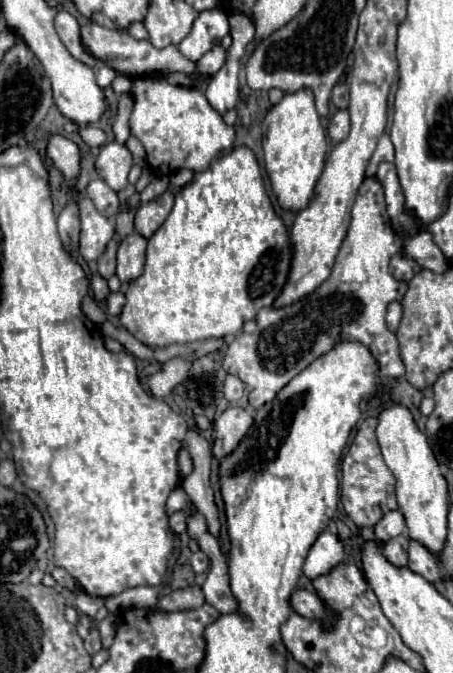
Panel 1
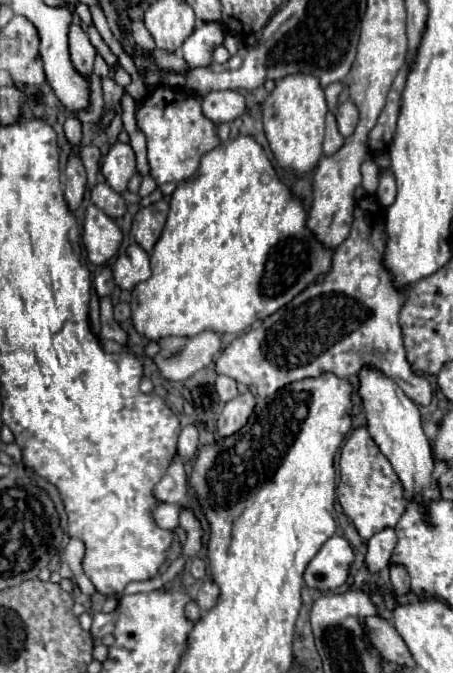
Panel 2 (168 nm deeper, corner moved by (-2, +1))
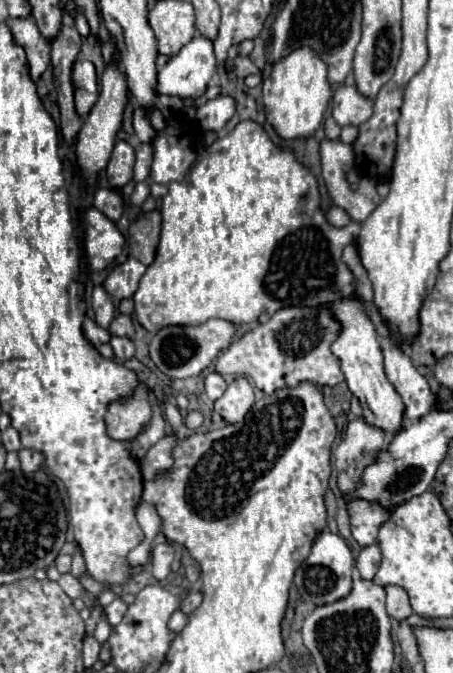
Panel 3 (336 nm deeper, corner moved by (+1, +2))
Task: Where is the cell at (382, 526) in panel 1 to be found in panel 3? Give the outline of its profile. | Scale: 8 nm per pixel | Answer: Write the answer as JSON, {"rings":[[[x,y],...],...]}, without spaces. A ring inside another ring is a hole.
{"rings":[[[374,543],[370,547],[364,547],[356,559],[356,567],[364,579],[374,579],[376,569],[380,565],[380,547]]]}

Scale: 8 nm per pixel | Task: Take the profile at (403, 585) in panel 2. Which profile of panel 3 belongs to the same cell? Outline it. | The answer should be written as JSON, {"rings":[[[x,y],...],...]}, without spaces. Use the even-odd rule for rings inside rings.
{"rings":[[[390,585],[390,587],[386,587],[386,593],[388,593],[386,611],[388,611],[388,615],[392,619],[402,621],[402,619],[412,615],[412,609],[410,609],[410,603],[408,603],[408,595],[406,595],[404,589]]]}

